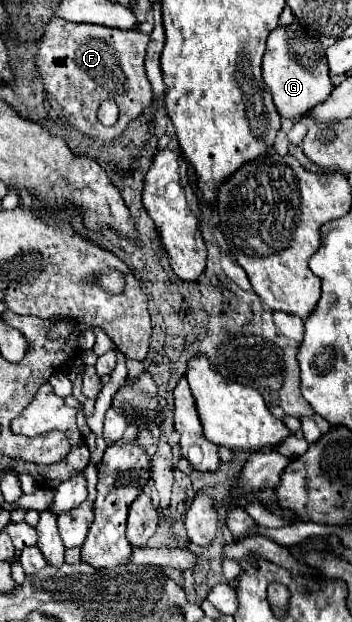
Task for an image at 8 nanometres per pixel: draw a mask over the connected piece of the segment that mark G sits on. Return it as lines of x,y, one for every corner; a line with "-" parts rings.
300,24
278,26
268,36
268,46
262,58
262,76
272,92
274,104
282,118
298,120
314,106
324,102
332,92
324,48

